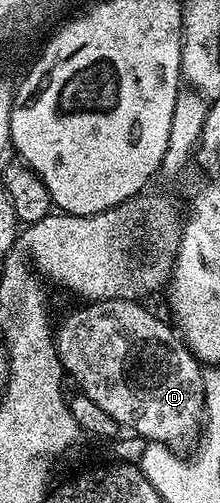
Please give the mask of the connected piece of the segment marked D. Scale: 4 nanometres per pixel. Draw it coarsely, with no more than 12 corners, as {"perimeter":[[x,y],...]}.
{"perimeter":[[144,304],[54,332],[79,391],[145,441],[202,432],[204,368]]}

